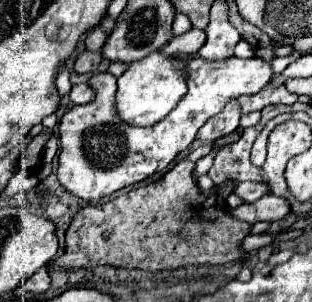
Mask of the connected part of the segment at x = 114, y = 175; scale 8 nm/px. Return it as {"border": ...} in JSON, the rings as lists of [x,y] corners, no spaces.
{"border":[[[180,56],[190,60],[188,66],[188,94],[180,104],[154,126],[132,126],[122,122],[116,110],[116,78],[112,74],[94,74],[88,86],[94,90],[94,100],[74,106],[60,120],[60,184],[82,200],[98,200],[114,192],[134,186],[148,176],[164,170],[182,150],[186,150],[198,136],[198,130],[208,118],[222,112],[230,98],[260,92],[272,78],[272,68],[262,58],[228,58],[224,64],[208,64],[200,56]]]}

